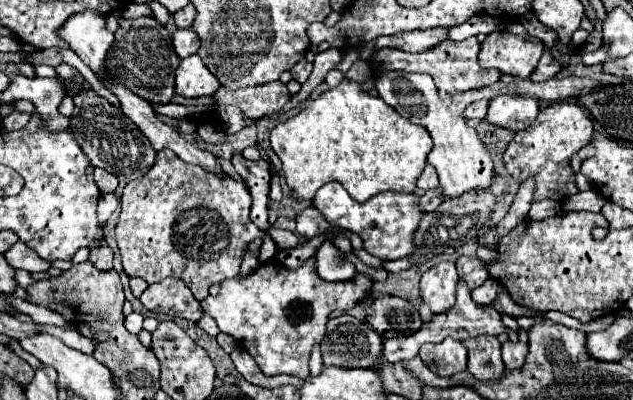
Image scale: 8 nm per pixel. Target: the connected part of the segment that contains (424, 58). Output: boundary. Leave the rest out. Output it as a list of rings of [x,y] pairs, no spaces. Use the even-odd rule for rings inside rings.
[[[469,37],[463,41],[449,41],[447,39],[447,41],[441,41],[441,45],[427,49],[425,53],[405,53],[401,49],[379,49],[373,53],[371,67],[373,67],[375,75],[379,75],[381,71],[387,71],[387,69],[405,71],[405,73],[427,73],[435,79],[439,95],[443,99],[447,99],[453,93],[487,87],[487,85],[493,85],[499,81],[501,71],[499,69],[481,69],[477,63],[477,53],[479,53],[477,37]]]

